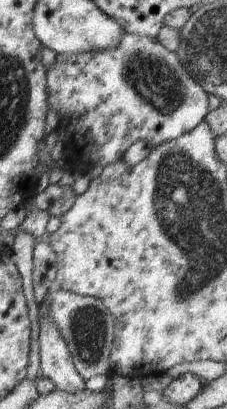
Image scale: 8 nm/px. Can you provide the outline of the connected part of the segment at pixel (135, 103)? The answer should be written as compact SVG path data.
M124 32L116 47L107 50L88 50L79 54L56 54L54 63L47 69L46 91L49 109L55 109L59 117L56 131L69 132L69 166L74 177L93 167L123 160L124 153L136 141L145 141L149 148L172 141L192 131L205 121L210 111L209 94L196 83L184 69L175 52L168 51L157 39Z

